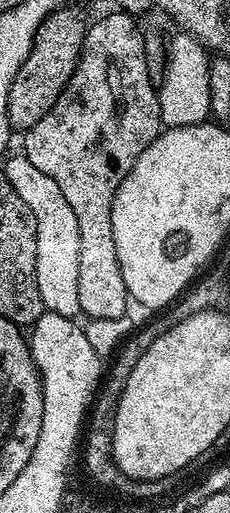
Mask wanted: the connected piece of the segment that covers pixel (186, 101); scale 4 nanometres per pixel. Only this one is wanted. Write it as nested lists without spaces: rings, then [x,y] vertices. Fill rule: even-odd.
[[[177,34],[169,37],[166,52],[166,73],[162,76],[162,84],[157,85],[158,105],[162,115],[162,123],[166,128],[179,128],[193,124],[207,123],[210,116],[210,87],[208,74],[210,73],[211,57],[207,49],[192,36]]]

